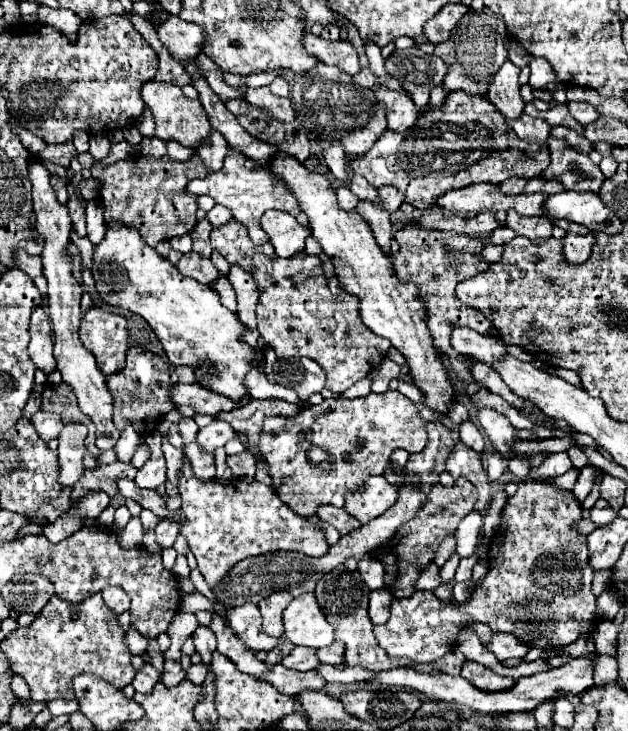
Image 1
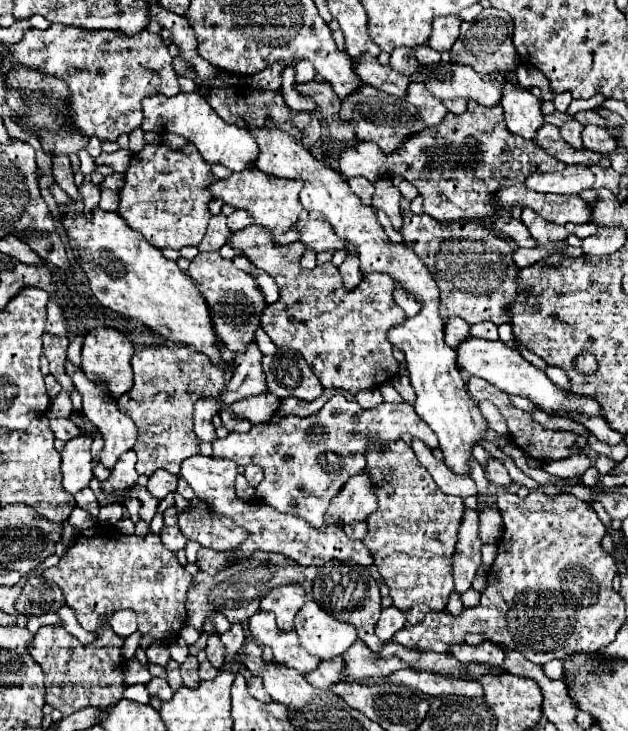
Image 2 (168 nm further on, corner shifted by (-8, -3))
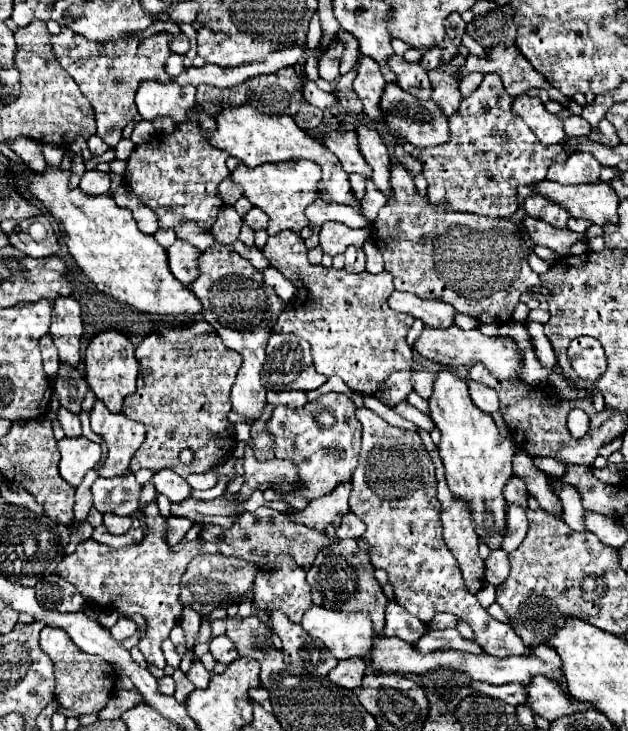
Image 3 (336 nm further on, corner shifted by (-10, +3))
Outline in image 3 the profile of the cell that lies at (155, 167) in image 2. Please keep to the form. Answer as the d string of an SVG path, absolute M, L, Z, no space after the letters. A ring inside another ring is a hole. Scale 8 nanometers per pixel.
M182 122L176 124L172 134L156 136L146 144L134 146L124 180L126 186L158 214L160 228L172 228L186 220L212 228L218 210L224 206L218 184L230 176L226 160L228 152L208 146L196 122Z

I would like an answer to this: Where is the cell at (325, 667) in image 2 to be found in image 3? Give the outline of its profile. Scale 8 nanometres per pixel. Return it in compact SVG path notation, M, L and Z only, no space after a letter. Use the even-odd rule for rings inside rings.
M350 658L350 660L340 660L338 666L330 672L328 680L342 686L342 688L358 688L362 684L362 678L366 674L366 662L362 658Z

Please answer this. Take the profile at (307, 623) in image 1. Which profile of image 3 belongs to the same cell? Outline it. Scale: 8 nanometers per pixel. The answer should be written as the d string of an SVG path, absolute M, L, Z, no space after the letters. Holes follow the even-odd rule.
M312 606L304 618L302 626L308 634L314 638L322 640L324 646L338 658L338 660L348 660L348 658L364 658L372 650L372 642L378 636L372 628L372 620L366 612L338 612L338 610L326 610L320 606Z

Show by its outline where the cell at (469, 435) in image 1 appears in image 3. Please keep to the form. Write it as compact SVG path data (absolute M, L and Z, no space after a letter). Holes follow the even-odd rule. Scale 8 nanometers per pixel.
M512 478L512 480L506 484L506 488L504 488L504 498L506 498L510 504L516 504L516 506L520 506L520 508L526 508L530 494L528 494L528 490L526 490L526 486L524 486L524 482L522 482L520 478Z

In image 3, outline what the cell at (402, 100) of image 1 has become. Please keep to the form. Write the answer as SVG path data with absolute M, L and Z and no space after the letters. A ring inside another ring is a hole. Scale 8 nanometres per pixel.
M432 70L428 72L430 76L430 82L434 84L434 94L432 94L432 100L436 100L436 104L442 106L444 114L446 116L452 116L458 106L460 106L460 80L452 74L444 74L444 72L438 72L438 70Z

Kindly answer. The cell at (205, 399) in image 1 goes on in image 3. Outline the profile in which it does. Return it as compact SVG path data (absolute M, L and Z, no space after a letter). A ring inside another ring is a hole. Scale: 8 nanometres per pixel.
M284 390L284 392L268 392L268 402L272 406L286 404L286 406L298 408L298 406L304 406L308 402L308 398L306 398L306 392L302 392L302 390Z

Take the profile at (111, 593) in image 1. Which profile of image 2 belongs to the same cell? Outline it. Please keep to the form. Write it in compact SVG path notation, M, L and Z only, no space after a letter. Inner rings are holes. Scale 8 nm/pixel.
M126 608L126 610L116 610L116 612L110 616L110 626L112 626L112 630L114 630L118 636L122 636L122 638L130 636L132 632L136 632L136 612L130 610L130 608Z

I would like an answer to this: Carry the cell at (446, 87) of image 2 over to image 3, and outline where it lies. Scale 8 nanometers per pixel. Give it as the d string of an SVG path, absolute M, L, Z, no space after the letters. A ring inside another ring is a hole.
M498 44L490 50L486 50L484 58L470 54L458 76L462 78L470 72L482 72L482 74L496 72L502 78L504 88L508 90L510 96L524 94L530 88L544 88L544 90L548 90L552 100L556 100L560 104L566 102L566 98L560 96L560 90L556 90L554 86L548 86L548 80L544 80L544 76L538 74L536 70L532 70L532 64L520 54L520 50L514 44L512 46Z

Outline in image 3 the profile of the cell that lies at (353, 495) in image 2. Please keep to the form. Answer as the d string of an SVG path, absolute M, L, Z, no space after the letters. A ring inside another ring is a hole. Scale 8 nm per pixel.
M344 482L334 492L312 500L304 510L288 514L288 520L294 524L304 524L314 530L324 530L326 524L332 524L336 516L348 514L348 496L352 492L352 484Z

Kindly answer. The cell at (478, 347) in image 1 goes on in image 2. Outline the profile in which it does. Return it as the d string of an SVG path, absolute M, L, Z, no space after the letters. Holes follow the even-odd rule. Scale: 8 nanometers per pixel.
M450 318L446 322L446 344L452 348L458 348L466 338L470 338L470 324L462 318Z

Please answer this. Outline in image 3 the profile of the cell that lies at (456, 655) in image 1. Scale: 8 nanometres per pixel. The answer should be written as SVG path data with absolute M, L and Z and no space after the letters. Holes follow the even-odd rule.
M340 540L328 550L322 550L308 570L308 584L312 588L312 602L316 606L344 612L368 612L374 628L384 626L384 608L388 598L374 578L374 566L370 564L368 554L360 550L356 540Z

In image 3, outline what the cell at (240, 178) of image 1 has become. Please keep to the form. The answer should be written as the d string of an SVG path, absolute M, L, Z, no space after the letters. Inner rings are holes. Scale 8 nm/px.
M288 160L288 162L276 162L276 164L264 164L256 168L248 168L244 164L238 164L238 168L232 172L232 180L244 188L244 196L258 208L262 208L270 216L268 234L274 236L282 230L300 232L304 226L310 226L304 210L320 196L320 164L310 160Z

